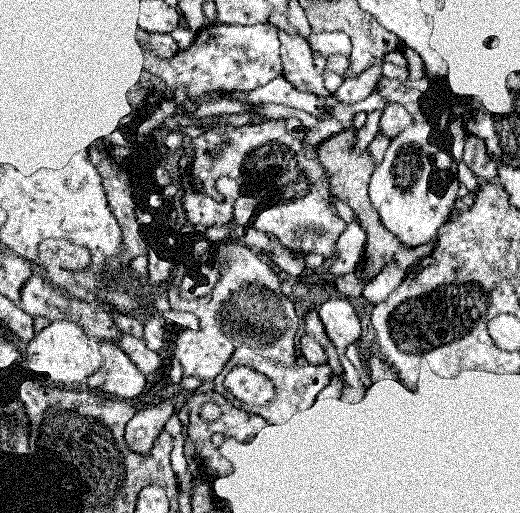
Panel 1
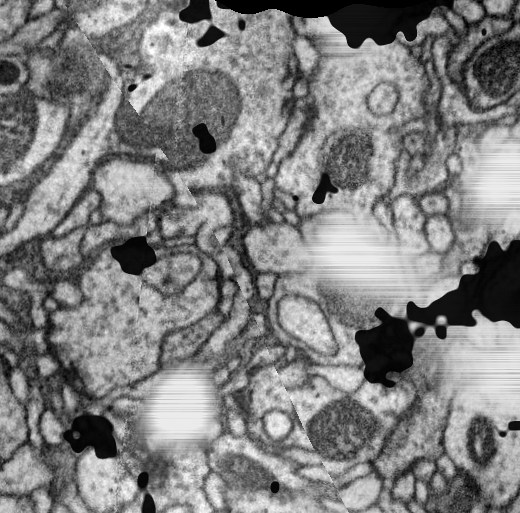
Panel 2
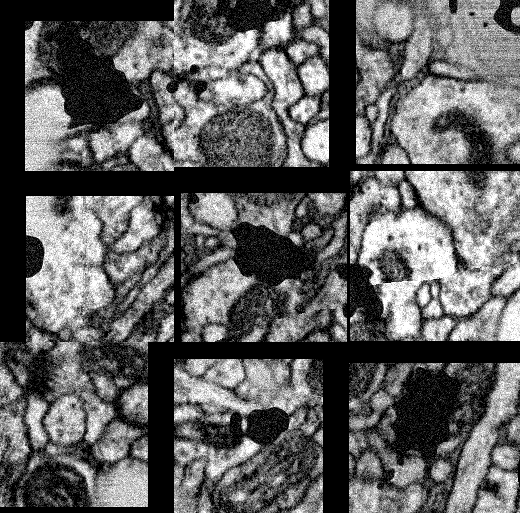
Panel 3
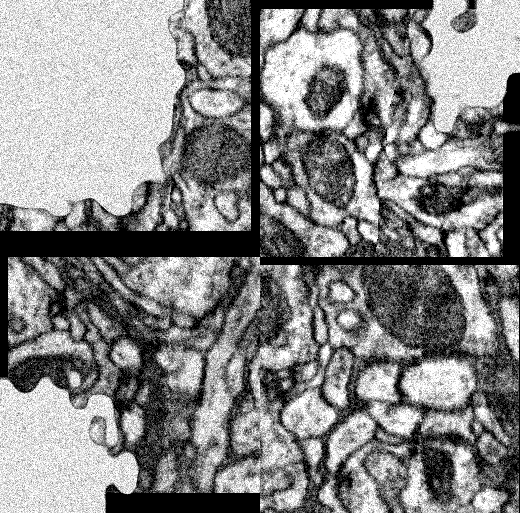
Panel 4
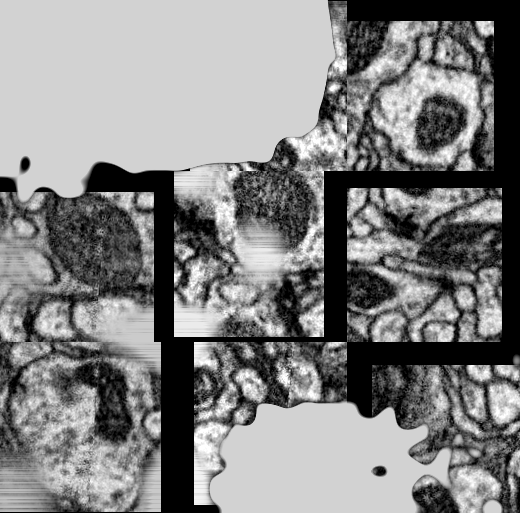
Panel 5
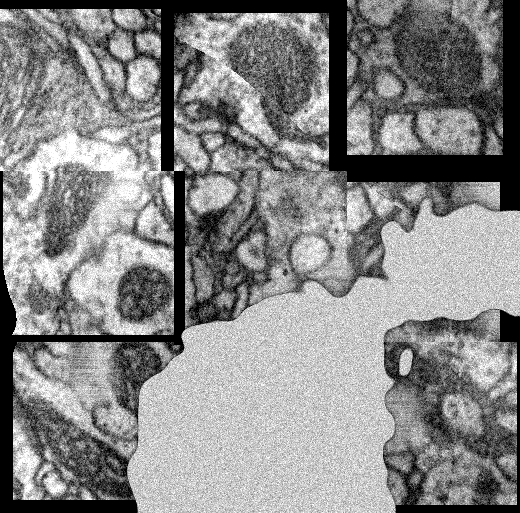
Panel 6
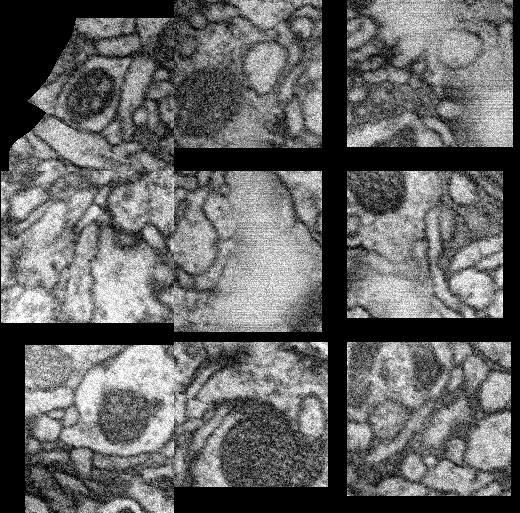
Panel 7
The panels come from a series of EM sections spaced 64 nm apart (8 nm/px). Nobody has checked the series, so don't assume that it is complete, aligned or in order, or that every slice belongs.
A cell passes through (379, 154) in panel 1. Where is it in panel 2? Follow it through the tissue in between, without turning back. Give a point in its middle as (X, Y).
(444, 465)

